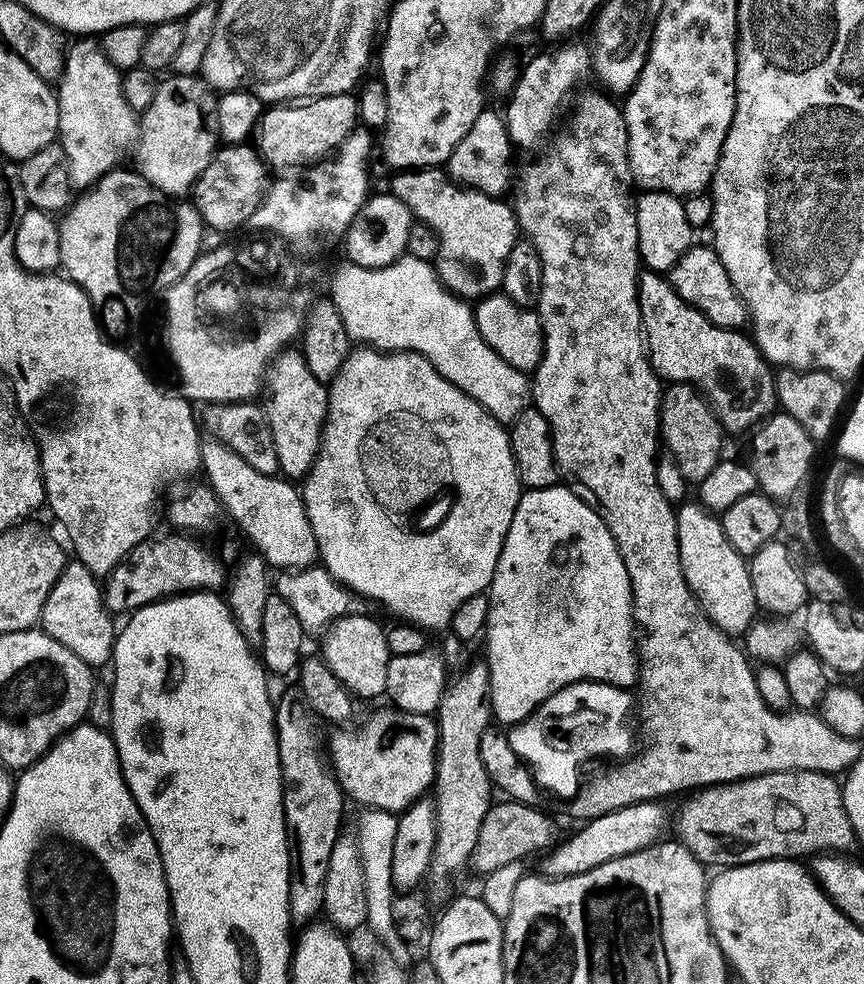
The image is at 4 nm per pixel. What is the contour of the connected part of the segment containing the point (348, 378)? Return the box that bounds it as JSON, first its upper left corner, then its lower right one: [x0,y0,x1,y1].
[302,346,522,632]

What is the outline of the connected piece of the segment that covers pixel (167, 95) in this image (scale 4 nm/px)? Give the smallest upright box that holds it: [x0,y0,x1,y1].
[134,74,221,198]

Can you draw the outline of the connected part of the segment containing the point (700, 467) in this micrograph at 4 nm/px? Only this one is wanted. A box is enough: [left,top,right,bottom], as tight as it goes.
[659,382,726,485]

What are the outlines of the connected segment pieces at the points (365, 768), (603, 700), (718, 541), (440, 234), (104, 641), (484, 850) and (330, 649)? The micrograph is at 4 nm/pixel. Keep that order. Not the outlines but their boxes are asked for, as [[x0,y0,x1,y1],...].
[[326,706,440,814],[505,680,636,800],[676,502,758,638],[391,167,518,302],[39,559,118,669],[470,798,561,874],[322,614,390,697]]

